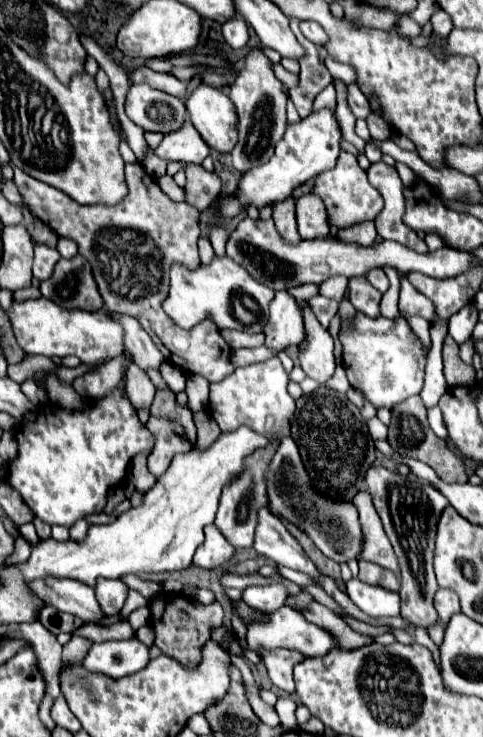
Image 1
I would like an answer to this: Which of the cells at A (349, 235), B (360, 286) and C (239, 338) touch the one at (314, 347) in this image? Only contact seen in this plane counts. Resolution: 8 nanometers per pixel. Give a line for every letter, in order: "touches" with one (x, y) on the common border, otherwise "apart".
A: apart
B: apart
C: apart

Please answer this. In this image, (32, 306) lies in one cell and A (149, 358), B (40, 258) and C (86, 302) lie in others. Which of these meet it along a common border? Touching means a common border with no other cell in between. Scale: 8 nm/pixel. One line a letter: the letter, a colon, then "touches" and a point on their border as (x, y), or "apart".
A: touches (119, 325)
B: apart
C: touches (69, 309)

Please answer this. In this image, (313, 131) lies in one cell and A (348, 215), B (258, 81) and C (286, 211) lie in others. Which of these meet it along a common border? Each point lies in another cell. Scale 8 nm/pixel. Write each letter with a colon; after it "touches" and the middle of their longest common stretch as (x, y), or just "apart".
A: touches (332, 167)
B: touches (271, 154)
C: touches (282, 199)

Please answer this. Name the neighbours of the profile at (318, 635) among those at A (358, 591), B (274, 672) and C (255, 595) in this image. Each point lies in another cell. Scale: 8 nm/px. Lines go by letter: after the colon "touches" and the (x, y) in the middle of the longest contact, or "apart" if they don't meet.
A: apart
B: touches (284, 648)
C: touches (275, 610)

